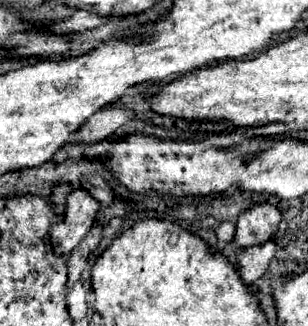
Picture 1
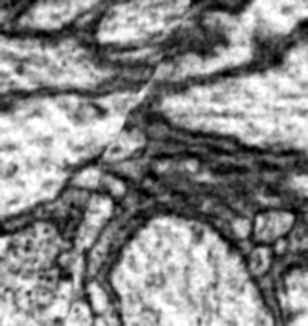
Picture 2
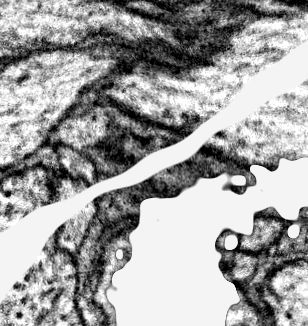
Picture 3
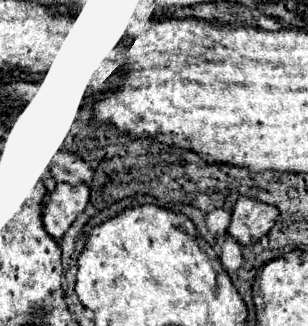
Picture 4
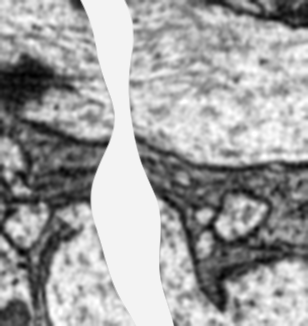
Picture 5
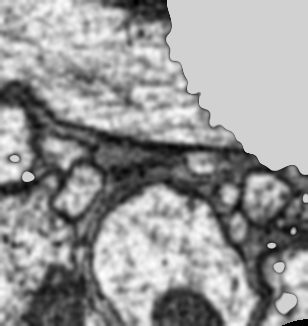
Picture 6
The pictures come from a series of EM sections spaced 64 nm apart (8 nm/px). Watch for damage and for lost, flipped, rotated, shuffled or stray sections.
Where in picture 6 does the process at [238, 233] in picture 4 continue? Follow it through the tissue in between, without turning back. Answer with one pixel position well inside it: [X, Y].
[266, 195]

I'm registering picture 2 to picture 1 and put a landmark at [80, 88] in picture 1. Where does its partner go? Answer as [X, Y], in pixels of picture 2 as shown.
[97, 125]

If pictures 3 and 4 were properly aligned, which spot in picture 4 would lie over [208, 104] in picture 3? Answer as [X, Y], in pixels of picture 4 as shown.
[205, 110]

